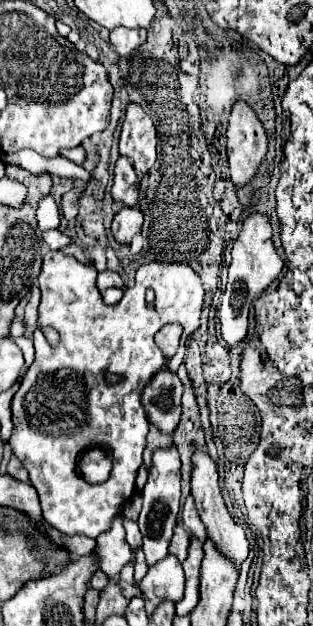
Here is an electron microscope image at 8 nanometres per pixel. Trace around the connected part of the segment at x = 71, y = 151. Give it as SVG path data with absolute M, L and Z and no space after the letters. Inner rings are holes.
M77 146L77 148L67 148L67 150L59 152L59 156L61 156L61 158L67 158L67 160L71 160L71 162L75 162L75 164L83 164L83 162L85 162L85 152L83 152L81 146Z

